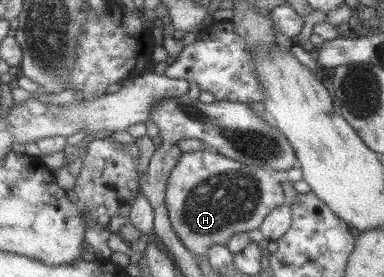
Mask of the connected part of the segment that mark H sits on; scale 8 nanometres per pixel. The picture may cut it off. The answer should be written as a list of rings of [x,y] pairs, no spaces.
[[[203,148],[181,154],[167,182],[166,202],[172,228],[187,246],[187,251],[194,257],[203,257],[207,256],[210,245],[225,246],[235,233],[258,229],[265,216],[274,207],[283,204],[283,192],[280,182],[273,179],[270,171],[239,163],[213,149]]]

